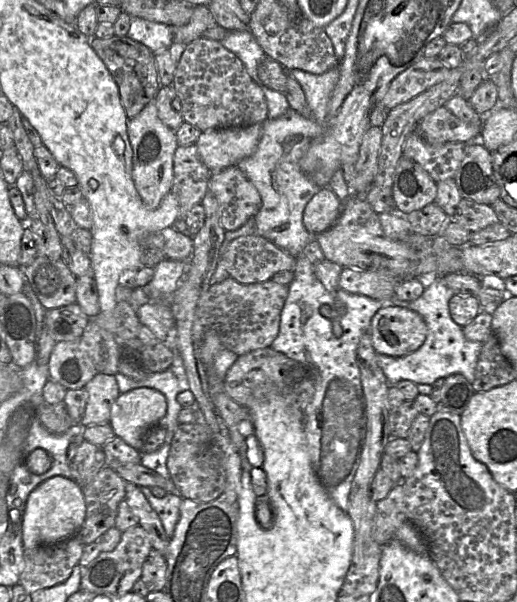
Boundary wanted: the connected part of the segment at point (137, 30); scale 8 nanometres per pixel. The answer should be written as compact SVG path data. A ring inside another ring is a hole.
M132 17L126 36L144 44L155 54L169 49L173 42L171 26L139 17Z

